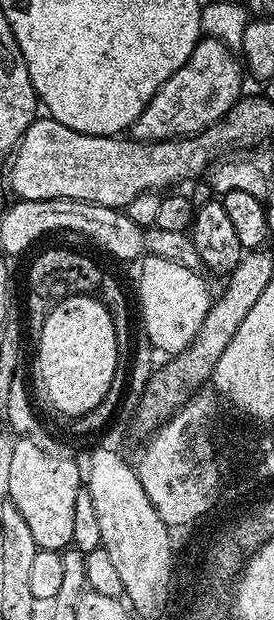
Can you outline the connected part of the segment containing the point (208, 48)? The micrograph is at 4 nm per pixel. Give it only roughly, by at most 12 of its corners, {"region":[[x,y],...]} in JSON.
{"region":[[199,39],[132,128],[181,139],[243,98],[243,64]]}

